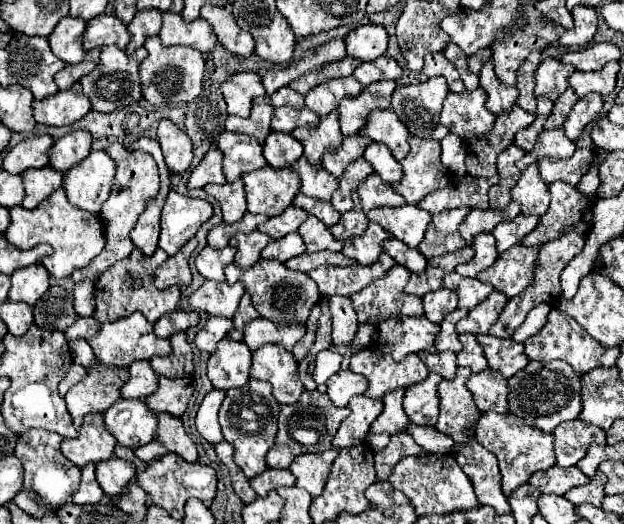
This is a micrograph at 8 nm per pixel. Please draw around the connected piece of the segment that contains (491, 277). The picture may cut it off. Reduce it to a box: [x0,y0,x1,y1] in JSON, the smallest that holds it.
[478,246,538,298]

